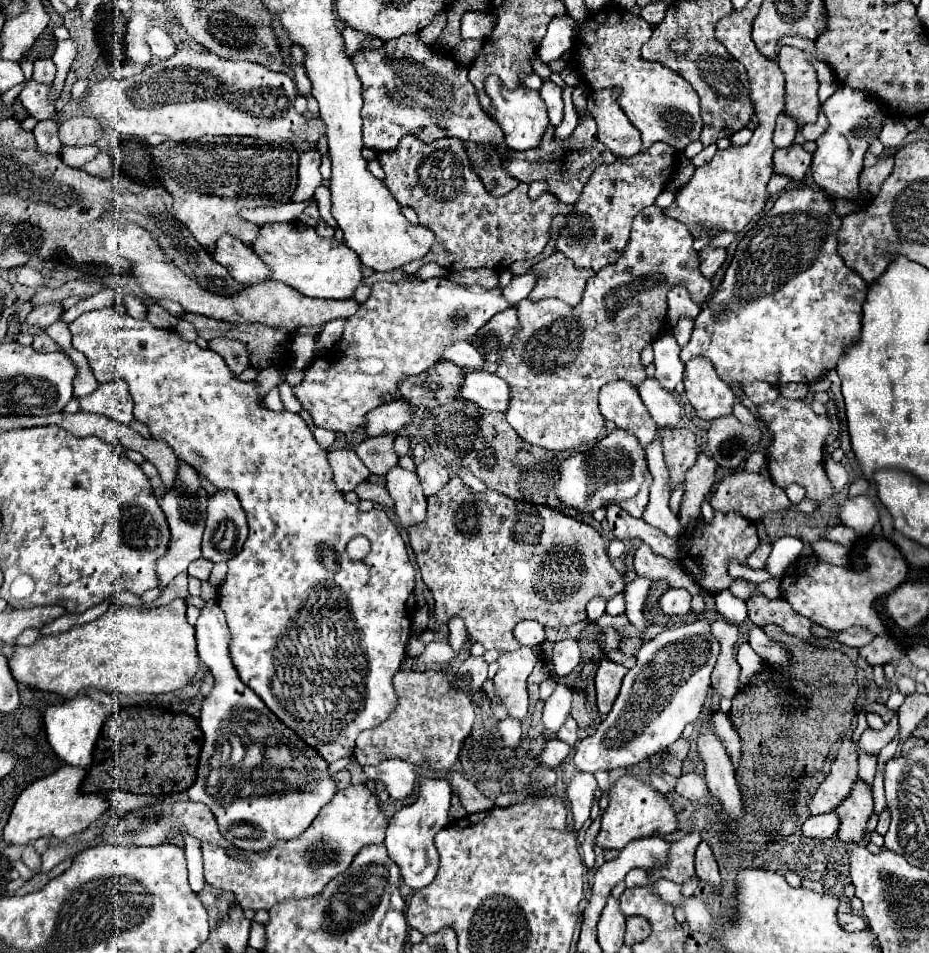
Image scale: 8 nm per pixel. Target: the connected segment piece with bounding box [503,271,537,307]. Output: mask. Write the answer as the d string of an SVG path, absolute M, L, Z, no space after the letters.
M527 271L525 275L515 275L513 281L503 289L505 299L509 299L509 303L513 307L517 307L521 303L521 299L527 299L531 289L535 287L535 281L537 281L537 275L533 275L531 271Z

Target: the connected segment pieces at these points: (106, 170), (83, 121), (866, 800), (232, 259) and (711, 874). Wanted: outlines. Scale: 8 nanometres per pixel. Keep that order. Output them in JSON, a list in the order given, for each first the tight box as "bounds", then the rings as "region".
[{"bounds":[81,149,115,179],"region":[[[103,149],[91,163],[85,163],[81,169],[93,177],[99,177],[99,179],[103,179],[103,177],[109,179],[115,175],[115,167],[113,167],[113,161],[111,161],[107,149]]]},{"bounds":[59,117,101,145],"region":[[[71,117],[59,125],[59,141],[65,145],[93,145],[101,137],[95,117]]]},{"bounds":[835,779,873,843],"region":[[[857,779],[857,783],[851,789],[851,795],[847,795],[847,799],[841,805],[837,805],[835,813],[841,823],[837,837],[847,843],[859,841],[865,835],[867,819],[873,815],[871,787],[865,781]]]},{"bounds":[211,235,269,285],"region":[[[223,235],[217,239],[215,251],[211,253],[211,257],[219,265],[223,265],[231,273],[231,277],[237,279],[239,283],[255,285],[255,283],[261,283],[269,275],[269,269],[251,251],[251,247],[231,235]]]},{"bounds":[695,839,721,891],"region":[[[701,839],[701,843],[697,845],[697,851],[695,851],[695,873],[697,873],[699,879],[705,879],[705,881],[713,883],[713,887],[717,891],[721,891],[719,867],[717,867],[713,851],[711,851],[711,847],[705,839]]]}]

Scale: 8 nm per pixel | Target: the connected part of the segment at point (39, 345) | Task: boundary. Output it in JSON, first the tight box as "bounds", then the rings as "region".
{"bounds":[33,333,59,353],"region":[[[41,333],[41,335],[35,335],[35,339],[33,339],[33,349],[35,349],[35,351],[41,351],[41,353],[49,353],[49,351],[57,351],[59,347],[55,345],[55,341],[51,341],[49,335]]]}

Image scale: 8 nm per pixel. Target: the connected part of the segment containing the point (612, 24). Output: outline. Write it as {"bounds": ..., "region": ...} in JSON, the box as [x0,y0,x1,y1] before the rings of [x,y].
{"bounds":[573,5,703,151],"region":[[[609,5],[609,9],[601,9],[595,17],[589,15],[583,23],[583,49],[573,49],[573,69],[581,79],[587,79],[591,91],[601,91],[605,87],[617,87],[621,91],[617,103],[639,129],[643,139],[641,151],[649,149],[655,141],[683,151],[701,135],[703,121],[699,117],[699,97],[681,75],[669,71],[661,63],[651,63],[641,57],[641,43],[651,37],[651,31],[653,25],[641,15],[627,13],[619,5],[615,5],[615,9]]]}

